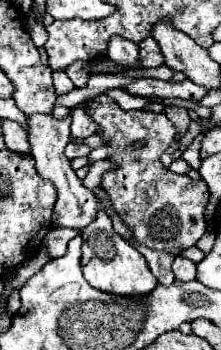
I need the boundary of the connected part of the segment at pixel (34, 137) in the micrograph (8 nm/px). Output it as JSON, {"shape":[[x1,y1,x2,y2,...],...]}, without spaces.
{"shape":[[73,108,69,110,67,118,57,120,51,114,29,114,27,116,27,140,31,144,31,154,37,162,37,170,43,178,51,180,55,190,57,190,57,202,55,202,55,212,53,212,53,224,61,226,61,228,79,228,83,230,83,226,87,226,89,222,93,222,93,218,99,212,99,202,95,198,95,194,91,190,87,190,83,186,83,182,77,178,75,170,71,168,69,158,63,154,65,146,69,144,69,126,71,126,71,114]]}

